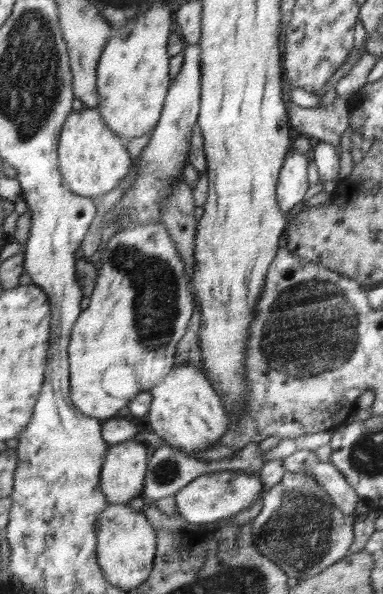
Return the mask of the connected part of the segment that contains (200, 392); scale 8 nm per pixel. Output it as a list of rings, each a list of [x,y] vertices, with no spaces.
[[[194,364],[173,366],[171,371],[151,391],[152,401],[148,410],[148,423],[170,448],[183,449],[188,457],[218,446],[220,438],[228,430],[229,419],[219,395],[207,381],[207,377]]]

